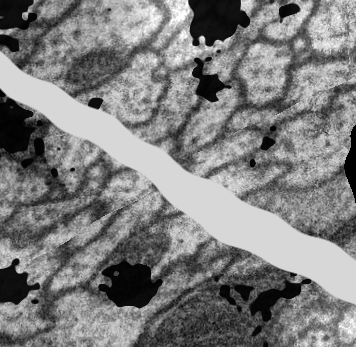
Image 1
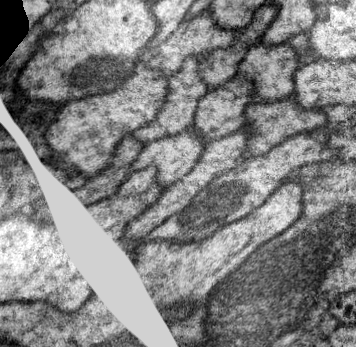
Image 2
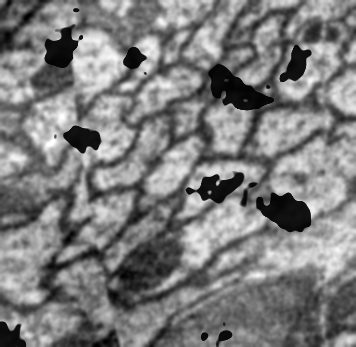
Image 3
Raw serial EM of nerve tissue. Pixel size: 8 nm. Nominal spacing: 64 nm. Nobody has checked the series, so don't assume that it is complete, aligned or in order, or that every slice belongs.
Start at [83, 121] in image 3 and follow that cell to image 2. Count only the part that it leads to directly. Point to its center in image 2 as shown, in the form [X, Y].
[88, 127]

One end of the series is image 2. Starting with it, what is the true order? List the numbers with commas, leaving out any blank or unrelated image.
2, 1, 3

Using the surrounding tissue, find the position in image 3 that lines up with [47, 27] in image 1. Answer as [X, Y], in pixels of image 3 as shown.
[21, 26]

